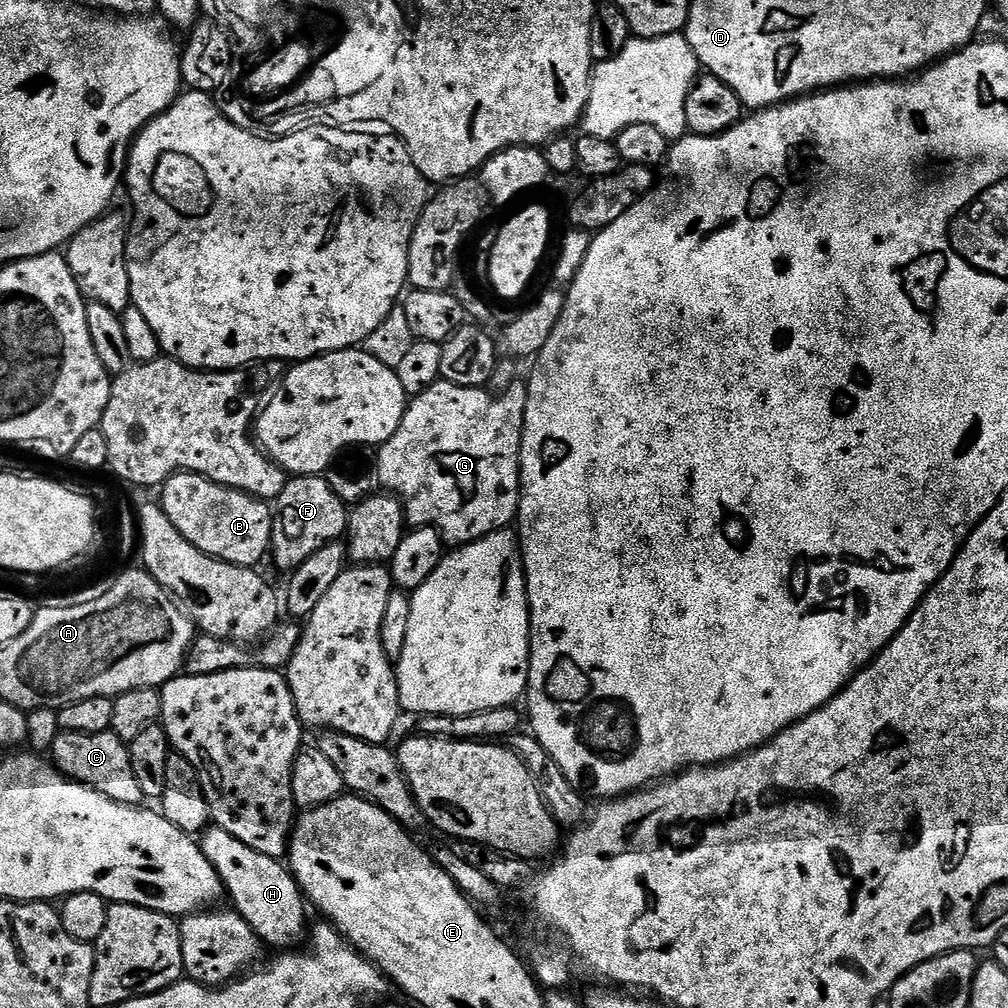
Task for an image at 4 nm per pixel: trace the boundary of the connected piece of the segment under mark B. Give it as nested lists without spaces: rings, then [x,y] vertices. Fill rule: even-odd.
[[[176,472],[162,486],[164,492],[158,497],[158,503],[164,509],[166,518],[174,522],[174,530],[186,538],[202,554],[210,554],[227,564],[233,564],[239,568],[256,568],[269,555],[272,547],[272,510],[273,505],[266,500],[260,500],[245,492],[239,492],[233,488],[222,486],[218,482],[206,479],[193,472]]]

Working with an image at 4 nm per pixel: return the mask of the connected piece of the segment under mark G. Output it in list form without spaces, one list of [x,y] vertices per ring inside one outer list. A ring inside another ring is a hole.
[[[439,380],[426,394],[418,394],[407,401],[404,409],[404,417],[398,426],[396,433],[385,444],[379,445],[376,456],[376,468],[374,475],[379,487],[385,493],[391,494],[401,501],[406,502],[406,520],[412,528],[436,528],[445,545],[463,546],[474,540],[481,540],[492,532],[498,532],[509,527],[508,524],[517,519],[520,510],[520,443],[524,432],[524,415],[526,414],[526,402],[528,401],[528,385],[518,382],[510,386],[510,390],[493,394],[488,388],[467,388],[466,386],[454,386],[445,380]]]

